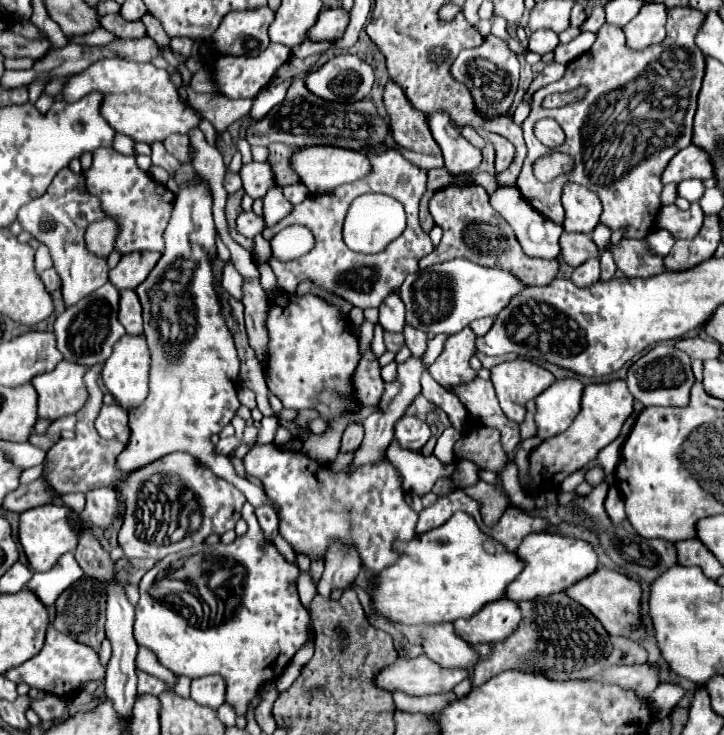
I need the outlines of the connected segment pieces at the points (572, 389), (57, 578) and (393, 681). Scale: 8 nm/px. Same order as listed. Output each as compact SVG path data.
M562 378L546 388L538 398L536 424L538 438L550 438L564 432L580 412L584 384L580 378Z
M72 552L60 556L60 560L48 570L48 572L36 572L32 580L26 584L30 592L34 592L40 602L44 602L48 608L56 602L56 598L82 576L82 568L78 566Z
M420 654L412 660L396 660L384 666L376 676L374 684L390 694L404 692L408 696L446 694L454 684L464 680L464 672L440 668L434 660Z

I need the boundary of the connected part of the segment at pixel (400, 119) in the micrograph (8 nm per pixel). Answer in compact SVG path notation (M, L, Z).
M392 80L386 84L386 90L384 90L384 106L390 116L392 136L398 146L418 154L440 156L440 148L432 138L432 134L428 132L424 114L416 112L408 104L404 92L396 84L392 84Z

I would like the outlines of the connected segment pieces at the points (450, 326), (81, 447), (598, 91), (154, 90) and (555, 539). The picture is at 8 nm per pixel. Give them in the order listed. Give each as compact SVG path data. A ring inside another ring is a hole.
M448 260L410 274L400 286L400 298L406 306L406 324L432 334L454 334L466 328L472 320L496 316L524 284L510 272L498 268L484 268L470 260Z
M94 364L86 370L84 374L84 384L88 388L88 400L86 404L80 408L80 412L76 412L78 424L76 424L76 438L74 440L60 440L54 448L48 450L46 456L46 480L48 484L58 492L58 494L68 494L68 492L88 492L92 488L100 488L100 486L110 486L114 488L116 482L122 478L120 472L116 472L116 456L118 452L122 452L124 444L120 444L118 440L102 440L94 428L94 420L102 408L102 390L98 386L98 374L102 370L102 364Z
M674 6L668 10L668 24L666 24L666 38L660 44L652 44L644 50L632 50L626 44L626 36L622 28L604 24L600 32L596 34L594 46L582 54L580 58L572 60L564 72L564 76L544 88L540 88L534 98L532 98L532 110L530 116L524 120L522 130L524 130L524 140L528 146L528 156L524 160L522 172L518 176L518 190L522 196L536 208L542 216L550 218L556 224L563 224L564 208L560 204L560 188L564 180L572 180L584 188L590 188L604 206L604 212L600 216L600 222L608 226L612 232L624 230L624 238L646 238L658 218L658 210L662 208L660 194L662 194L662 172L672 160L672 156L690 146L692 142L692 120L696 112L696 96L700 92L702 76L704 76L704 54L696 48L694 36L704 20L704 14L686 6ZM576 88L586 88L586 96L582 100L570 102L562 108L556 110L544 110L540 102L544 96L554 94L554 92L572 92ZM542 118L552 118L560 124L560 128L566 134L566 142L558 148L548 148L540 144L540 140L534 134L534 124ZM550 152L564 152L574 158L574 168L566 172L562 178L554 178L548 184L540 184L532 176L532 162L544 154Z
M124 58L100 60L68 80L64 100L74 102L90 92L104 94L104 104L100 108L104 120L116 128L116 132L126 134L136 142L164 142L172 134L188 134L204 120L202 112L182 102L178 86L174 86L170 74L152 64L138 64Z
M528 534L516 550L518 558L524 562L524 570L508 584L506 598L514 602L534 600L540 596L550 596L556 592L564 592L568 586L578 582L596 570L596 552L590 544L582 540L564 538L560 534Z

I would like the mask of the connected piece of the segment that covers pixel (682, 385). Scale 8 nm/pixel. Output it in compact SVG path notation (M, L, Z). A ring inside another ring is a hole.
M656 344L648 354L638 358L628 368L626 378L630 394L642 404L642 406L684 406L688 404L690 388L694 384L694 376L690 370L690 358L682 350L668 346L668 344Z

